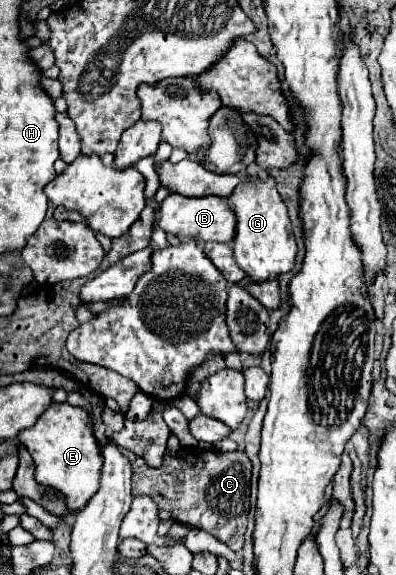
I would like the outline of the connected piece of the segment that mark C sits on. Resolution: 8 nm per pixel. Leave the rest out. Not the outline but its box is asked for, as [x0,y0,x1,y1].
[124,448,252,552]

